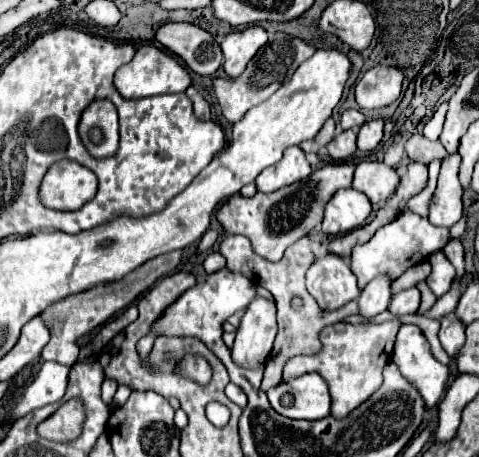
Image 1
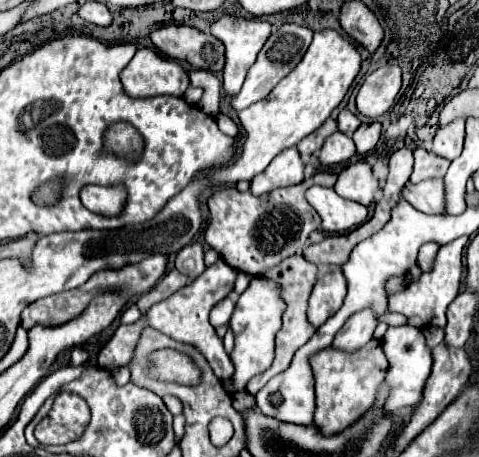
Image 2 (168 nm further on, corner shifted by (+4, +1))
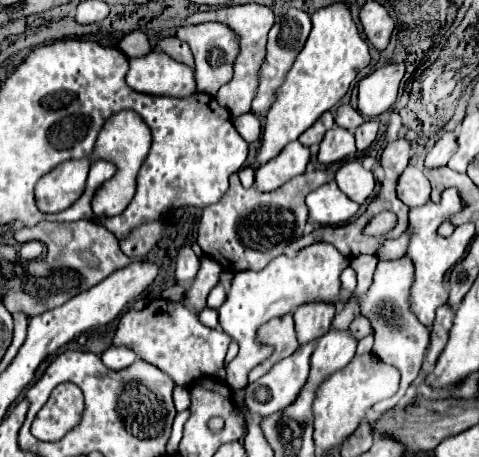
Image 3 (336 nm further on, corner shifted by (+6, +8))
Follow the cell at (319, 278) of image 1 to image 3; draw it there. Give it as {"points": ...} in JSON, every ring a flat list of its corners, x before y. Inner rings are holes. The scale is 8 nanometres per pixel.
{"points":[[304,304,294,312,294,326,298,344,308,344,318,340,330,330,336,310,330,304]]}

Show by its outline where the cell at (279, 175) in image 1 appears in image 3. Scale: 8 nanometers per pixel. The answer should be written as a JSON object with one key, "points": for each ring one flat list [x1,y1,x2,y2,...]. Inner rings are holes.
{"points":[[298,140,296,144,288,144,276,160,270,160,268,164,262,164,256,168,256,180,254,186,260,192,272,192,292,180,294,176,300,176,306,170,306,164,310,160,310,150,302,146]]}

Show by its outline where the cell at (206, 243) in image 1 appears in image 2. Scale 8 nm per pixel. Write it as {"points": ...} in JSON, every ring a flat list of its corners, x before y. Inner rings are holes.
{"points":[[190,243,176,255,176,269,192,279,196,279,204,269,204,247,202,243]]}

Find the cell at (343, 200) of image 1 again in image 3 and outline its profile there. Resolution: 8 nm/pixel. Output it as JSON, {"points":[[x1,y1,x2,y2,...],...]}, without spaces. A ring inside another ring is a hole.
{"points":[[334,180,312,190,306,196,306,206,308,206,310,220,314,220,322,226,344,224,350,218,354,218,360,208,356,202,352,202,348,196,344,196,340,192,340,188,336,186]]}

